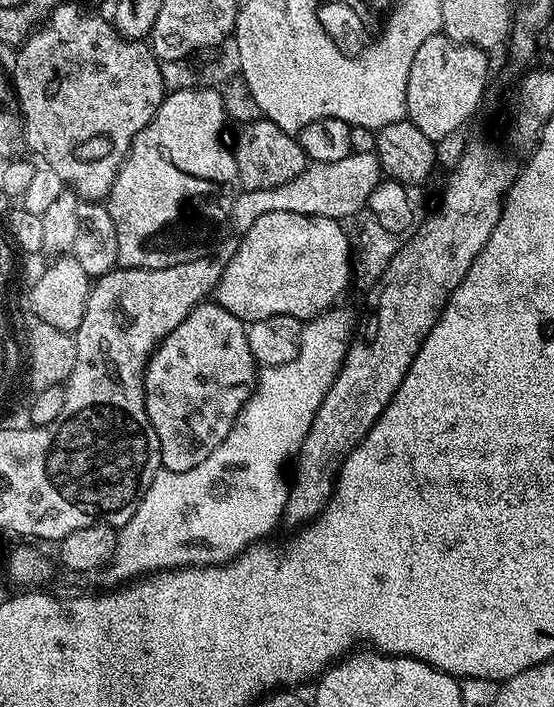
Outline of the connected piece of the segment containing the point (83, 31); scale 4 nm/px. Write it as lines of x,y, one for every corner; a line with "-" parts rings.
62,2
59,4
57,8
45,18
45,20
40,21
38,27
28,33
28,39
24,41
23,44
19,45
18,51
20,52
16,56
16,61
12,64
12,86
16,90
16,98
20,102
20,116
24,119
24,132
22,128
22,136
28,139
28,144
33,148
34,151
37,152
38,155
41,156
43,163
47,165
47,167
52,168
59,176
64,179
65,185
68,185
77,196
83,198
84,200
94,200
97,202
103,201
105,197
107,197
108,191
110,190
110,186
114,186
114,178
118,174
118,170
122,166
122,162
126,158
126,154
130,150
130,146
134,142
134,138
147,126
150,122
150,118
154,118
155,112
158,110
158,106
163,102
166,95
166,87
164,88
164,72
162,69
162,64
159,60
156,59
155,54
152,52
151,48
144,40
127,40
125,36
119,36
116,33
116,28
113,26
111,19
105,18
104,20
100,16
95,16
92,12
86,12
84,9
79,8
76,4
68,4
68,2

